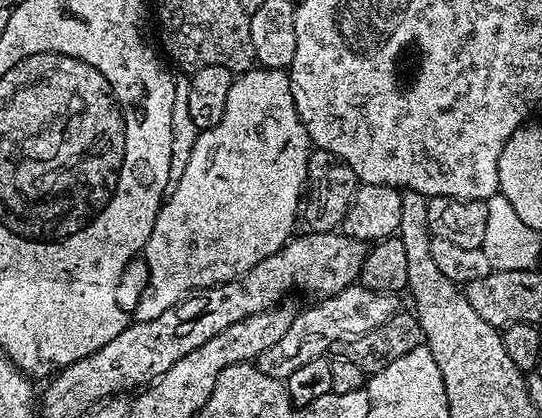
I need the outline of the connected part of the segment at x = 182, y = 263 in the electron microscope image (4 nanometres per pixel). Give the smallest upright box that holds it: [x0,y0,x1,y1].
[133,67,313,322]

